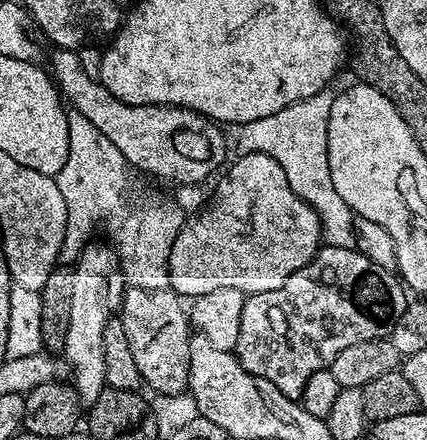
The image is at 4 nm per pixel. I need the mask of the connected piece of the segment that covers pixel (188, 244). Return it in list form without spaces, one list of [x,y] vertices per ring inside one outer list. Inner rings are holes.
[[[246,152],[237,157],[215,181],[212,201],[193,220],[192,217],[185,219],[178,230],[178,238],[174,238],[168,263],[168,282],[171,291],[181,298],[195,298],[210,294],[210,290],[227,288],[242,290],[245,294],[278,290],[290,274],[309,264],[322,246],[320,215],[305,200],[298,198],[294,190],[290,190],[286,170],[282,170],[274,158],[261,152]]]

